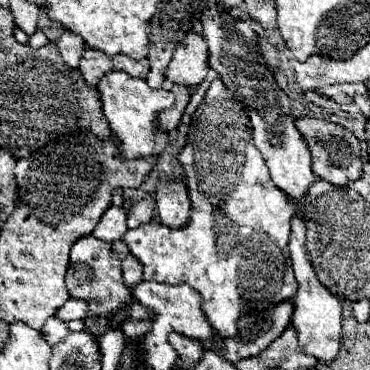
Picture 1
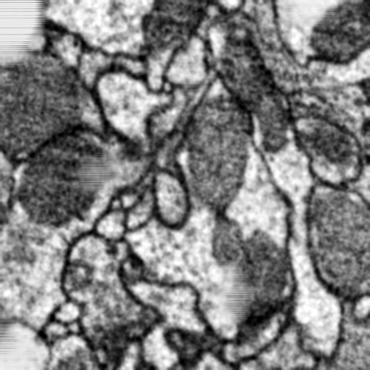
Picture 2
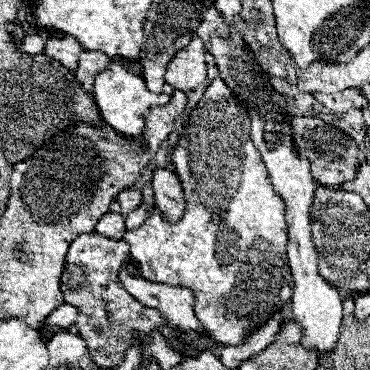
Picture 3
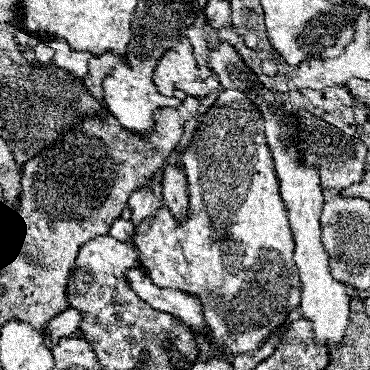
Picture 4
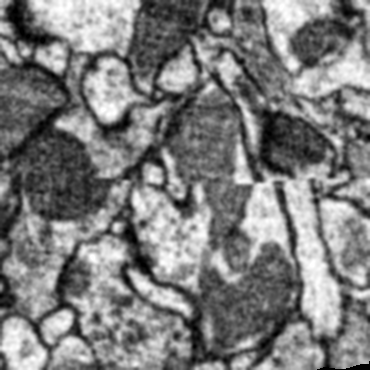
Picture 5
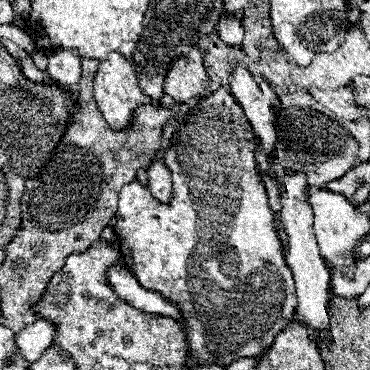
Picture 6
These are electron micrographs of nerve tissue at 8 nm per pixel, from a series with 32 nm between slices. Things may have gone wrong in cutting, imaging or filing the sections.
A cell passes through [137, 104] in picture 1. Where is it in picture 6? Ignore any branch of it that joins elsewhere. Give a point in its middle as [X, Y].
[115, 88]

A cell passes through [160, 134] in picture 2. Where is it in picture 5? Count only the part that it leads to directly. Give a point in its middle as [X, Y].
[70, 194]

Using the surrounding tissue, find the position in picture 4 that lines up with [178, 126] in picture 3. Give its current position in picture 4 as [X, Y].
[193, 129]

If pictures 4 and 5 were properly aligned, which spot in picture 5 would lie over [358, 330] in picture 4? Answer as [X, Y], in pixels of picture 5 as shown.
[355, 333]

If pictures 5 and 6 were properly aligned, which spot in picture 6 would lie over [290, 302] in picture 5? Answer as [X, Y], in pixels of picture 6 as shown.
[287, 311]

